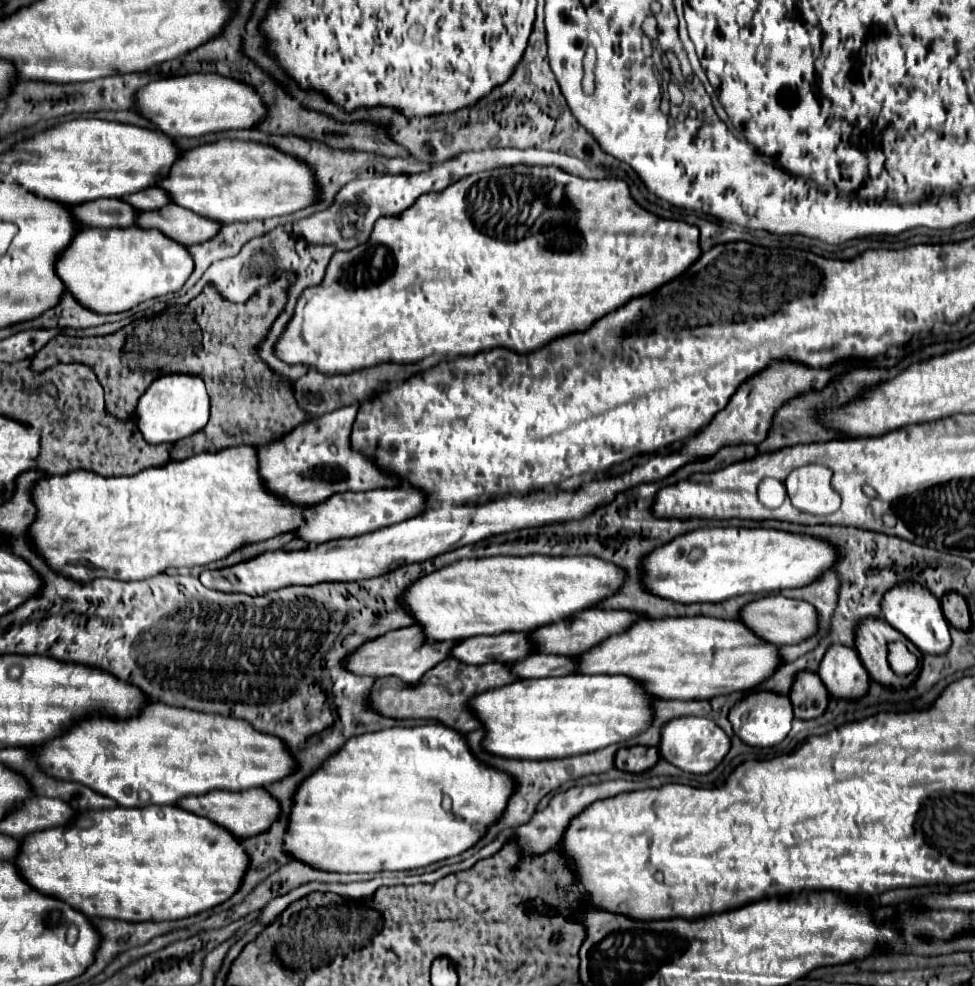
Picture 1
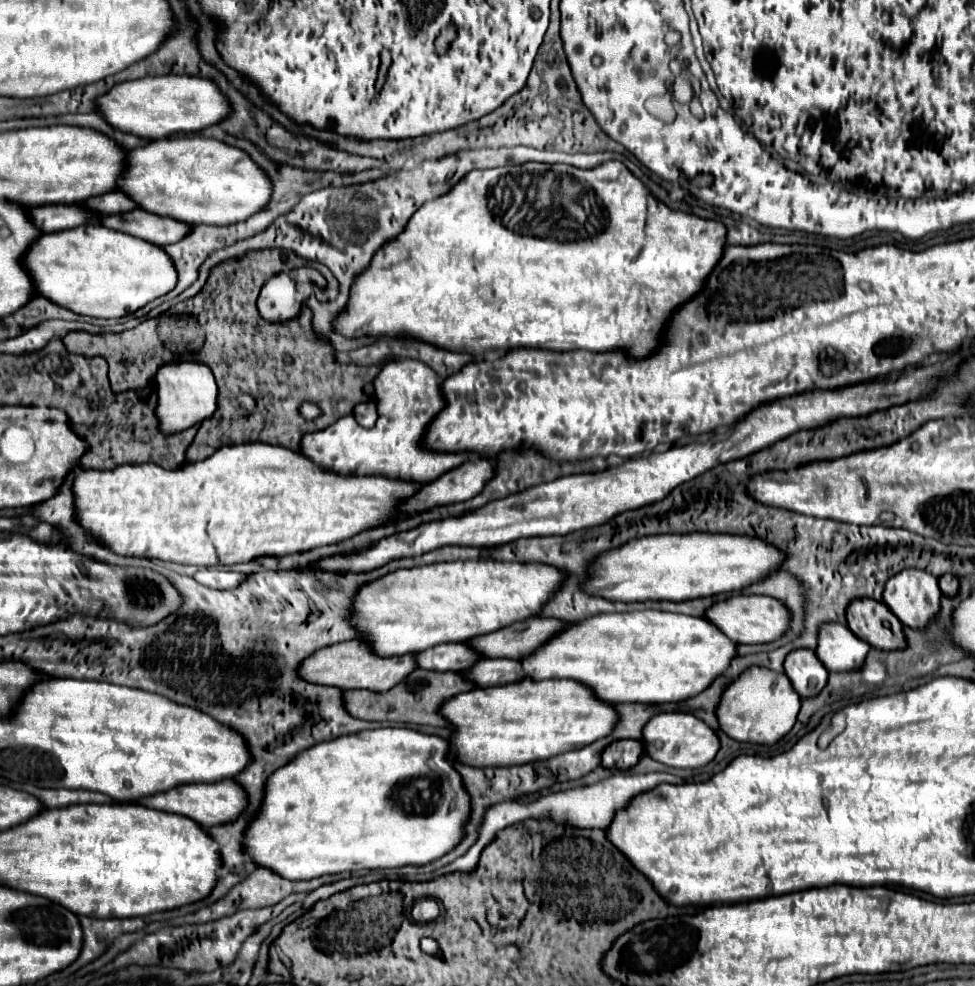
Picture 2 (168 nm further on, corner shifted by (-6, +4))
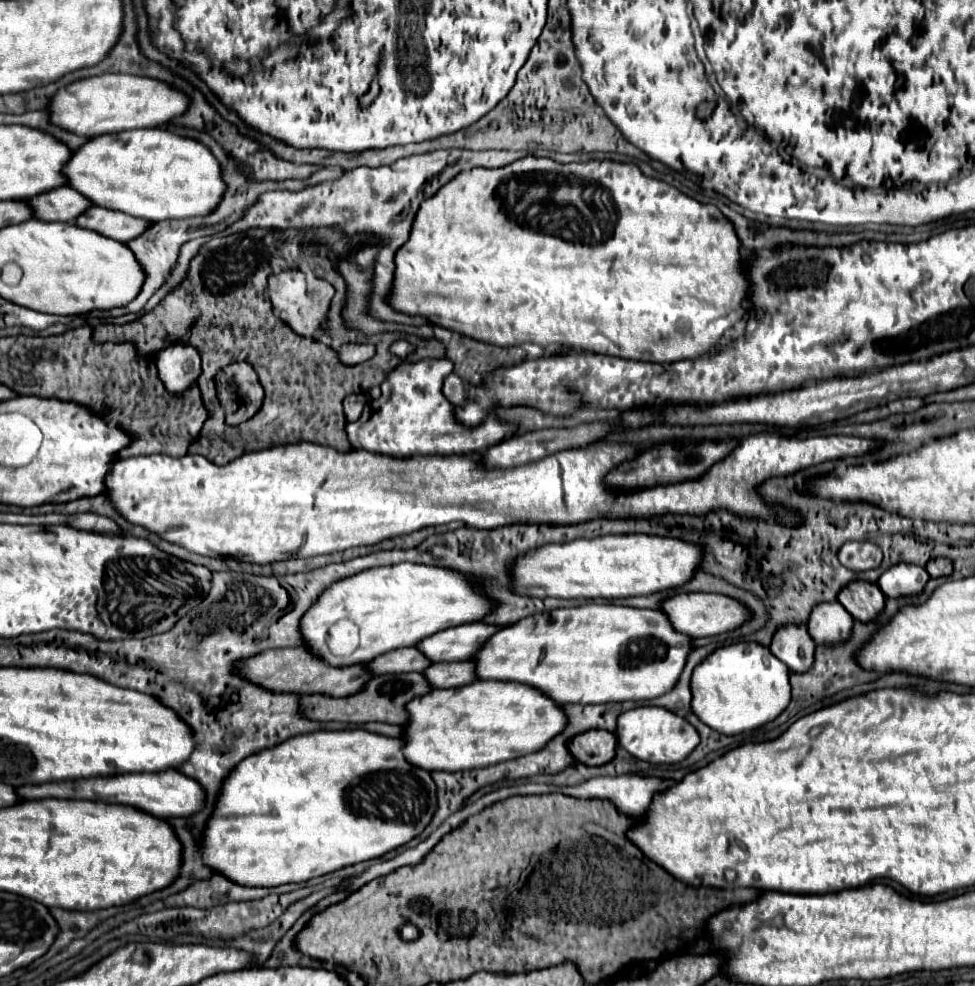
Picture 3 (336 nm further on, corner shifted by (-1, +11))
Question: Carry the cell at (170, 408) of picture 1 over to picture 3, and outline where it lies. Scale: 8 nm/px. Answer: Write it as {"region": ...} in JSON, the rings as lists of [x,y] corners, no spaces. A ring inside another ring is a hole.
{"region":[[[173,344],[157,354],[159,378],[169,394],[183,394],[201,376],[201,358],[193,346]]]}

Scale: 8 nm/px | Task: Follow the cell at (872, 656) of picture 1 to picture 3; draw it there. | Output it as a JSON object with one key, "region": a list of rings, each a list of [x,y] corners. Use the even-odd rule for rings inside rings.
{"region":[[[855,580],[849,582],[837,596],[837,600],[843,604],[843,608],[859,622],[867,624],[877,620],[877,616],[885,608],[885,596],[879,590],[877,584]]]}

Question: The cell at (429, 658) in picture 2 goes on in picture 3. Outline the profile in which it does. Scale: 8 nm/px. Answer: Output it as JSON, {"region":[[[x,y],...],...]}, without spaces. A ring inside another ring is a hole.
{"region":[[[397,648],[391,652],[385,652],[371,660],[369,670],[373,674],[399,674],[399,672],[423,672],[429,666],[429,660],[425,660],[423,654],[417,654],[417,648]]]}

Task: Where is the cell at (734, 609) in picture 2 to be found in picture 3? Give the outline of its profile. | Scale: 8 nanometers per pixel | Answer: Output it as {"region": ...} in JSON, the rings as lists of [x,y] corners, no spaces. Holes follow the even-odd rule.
{"region":[[[691,592],[691,594],[677,594],[661,604],[661,610],[665,610],[667,618],[671,620],[673,628],[689,634],[693,638],[701,636],[717,636],[723,632],[731,632],[745,622],[753,618],[753,612],[739,600],[725,596],[725,594],[703,594],[703,592]]]}

